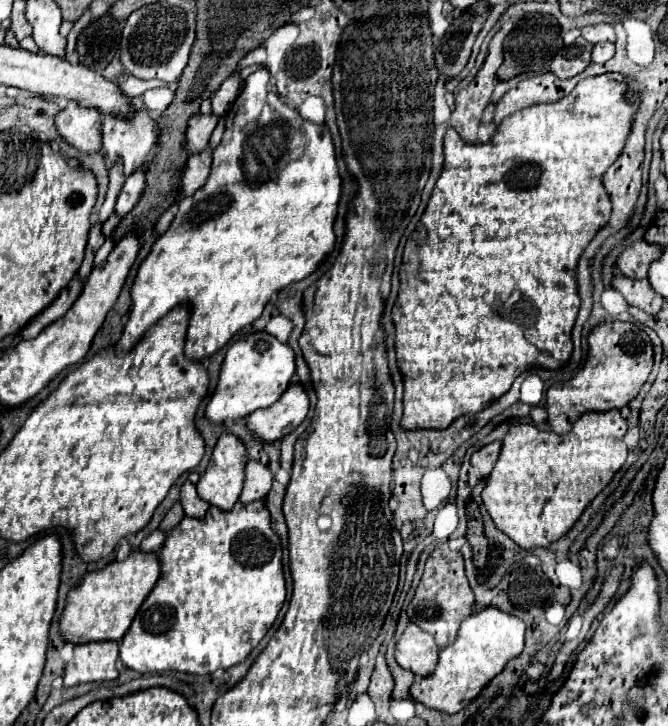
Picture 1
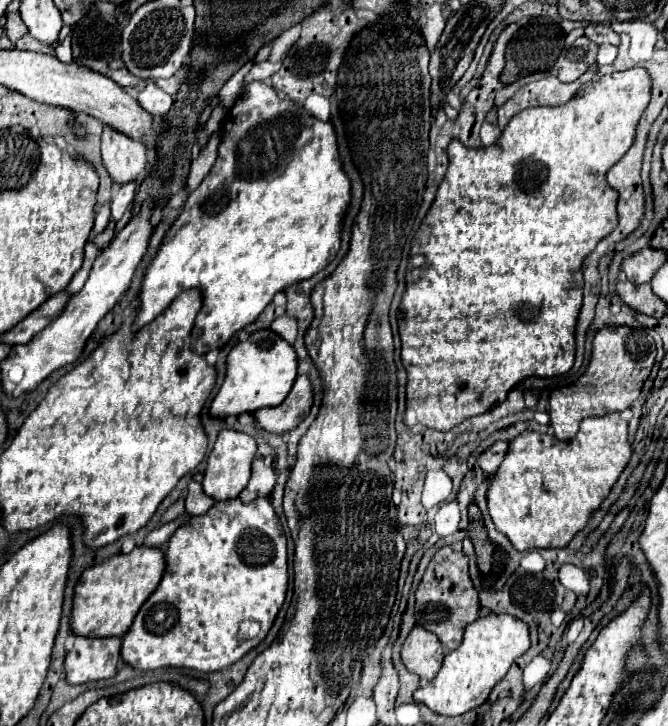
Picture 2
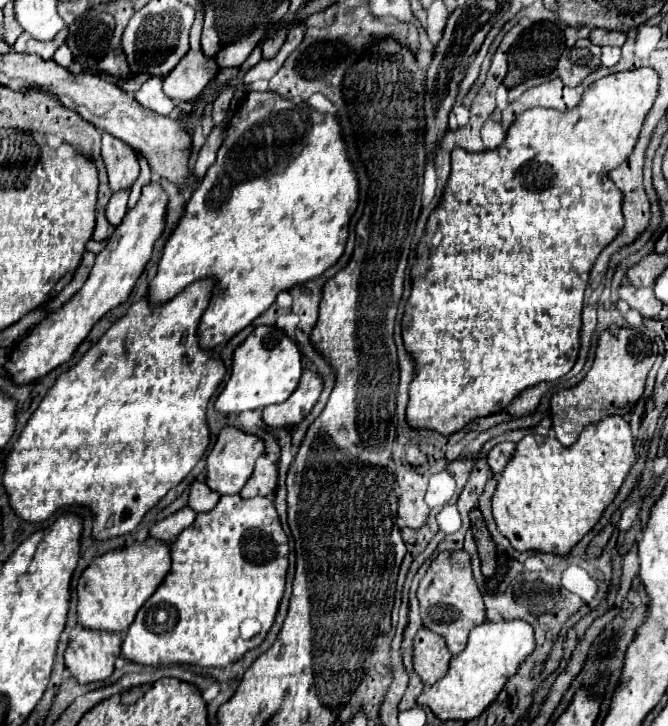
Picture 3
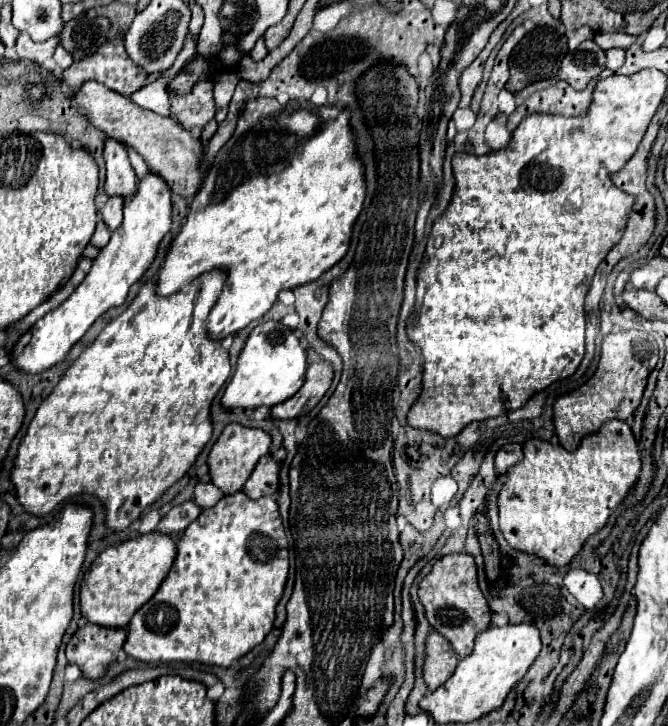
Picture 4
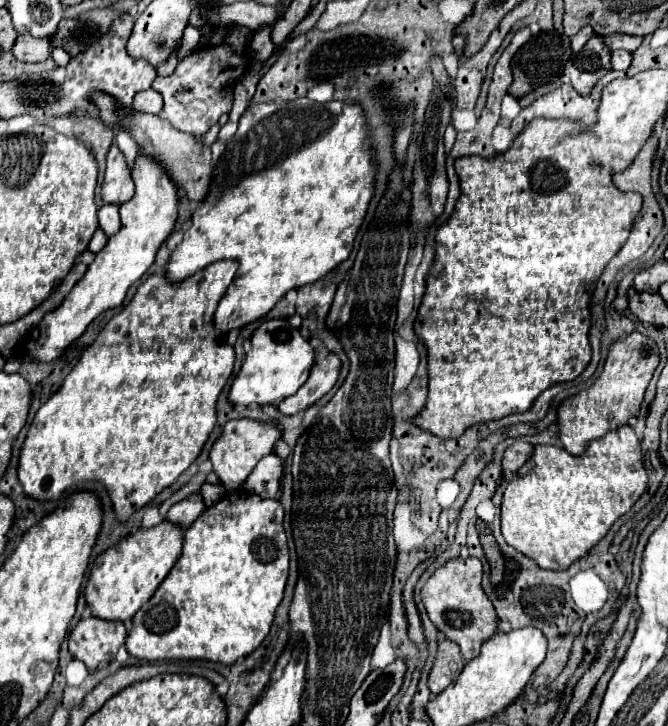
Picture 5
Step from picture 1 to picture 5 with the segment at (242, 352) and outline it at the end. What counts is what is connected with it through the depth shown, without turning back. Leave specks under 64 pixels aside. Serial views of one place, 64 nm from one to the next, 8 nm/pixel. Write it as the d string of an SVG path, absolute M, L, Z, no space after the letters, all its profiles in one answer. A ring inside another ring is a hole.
M278 318L262 322L252 332L250 344L252 346L246 352L246 360L228 392L230 404L240 404L240 406L276 404L296 394L298 388L308 380L310 368L314 364L314 350L310 346L310 340L304 338L298 328L292 328L288 320Z

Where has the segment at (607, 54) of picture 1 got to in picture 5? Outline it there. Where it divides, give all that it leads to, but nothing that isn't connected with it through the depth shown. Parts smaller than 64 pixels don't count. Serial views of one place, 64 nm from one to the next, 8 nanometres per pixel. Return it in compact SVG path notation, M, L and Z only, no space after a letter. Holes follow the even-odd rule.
M612 50L610 62L612 62L612 70L622 70L624 72L630 66L630 52L626 52L626 50Z

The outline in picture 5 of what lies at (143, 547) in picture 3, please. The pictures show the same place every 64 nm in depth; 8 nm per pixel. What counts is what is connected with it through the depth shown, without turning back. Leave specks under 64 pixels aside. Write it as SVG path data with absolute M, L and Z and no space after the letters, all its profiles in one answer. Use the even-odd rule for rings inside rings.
M166 520L156 528L138 530L136 534L120 540L96 558L88 582L84 586L84 598L92 616L102 620L124 622L130 620L138 608L152 598L160 582L168 576L174 562L182 554L182 530Z

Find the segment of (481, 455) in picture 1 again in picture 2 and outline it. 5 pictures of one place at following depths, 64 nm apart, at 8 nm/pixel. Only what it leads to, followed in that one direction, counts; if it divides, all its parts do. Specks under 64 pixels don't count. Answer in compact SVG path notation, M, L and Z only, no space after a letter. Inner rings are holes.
M494 442L490 448L486 448L482 454L478 454L476 458L476 464L478 468L484 472L484 474L492 474L496 472L496 468L500 466L500 460L504 458L504 452L508 450L508 444L506 442Z

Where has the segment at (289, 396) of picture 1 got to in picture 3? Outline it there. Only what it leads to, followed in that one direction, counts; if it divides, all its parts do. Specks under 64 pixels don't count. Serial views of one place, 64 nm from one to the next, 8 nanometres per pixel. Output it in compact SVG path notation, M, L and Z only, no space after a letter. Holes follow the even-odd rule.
M304 370L304 376L300 378L300 384L296 392L284 404L274 404L272 408L262 410L262 420L272 426L272 428L282 428L282 426L294 426L302 422L312 406L318 402L322 390L322 380L314 370Z

